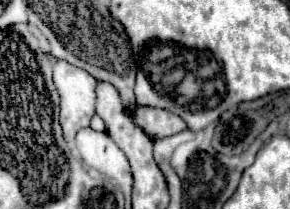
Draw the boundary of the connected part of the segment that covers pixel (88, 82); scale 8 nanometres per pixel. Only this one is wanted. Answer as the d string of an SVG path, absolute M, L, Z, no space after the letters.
M58 60L54 64L54 84L60 94L60 126L64 140L72 142L76 132L90 126L96 114L96 80L86 70Z

